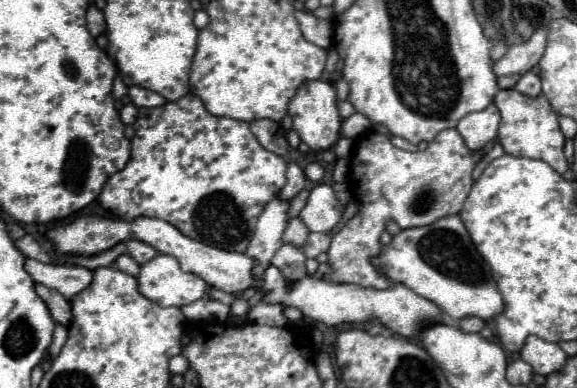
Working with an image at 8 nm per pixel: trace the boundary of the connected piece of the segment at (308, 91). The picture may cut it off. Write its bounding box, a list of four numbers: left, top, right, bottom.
[289,80,341,152]

